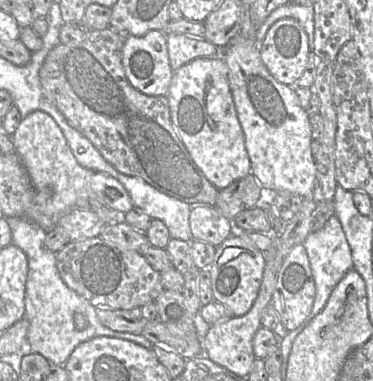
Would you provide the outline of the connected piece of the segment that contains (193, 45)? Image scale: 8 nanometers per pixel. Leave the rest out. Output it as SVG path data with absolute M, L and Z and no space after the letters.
M184 34L167 35L167 49L173 72L194 59L220 57L220 49L212 43Z

